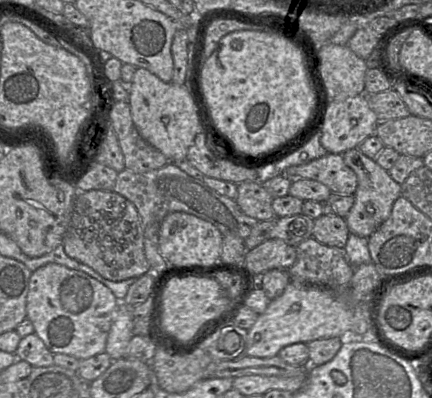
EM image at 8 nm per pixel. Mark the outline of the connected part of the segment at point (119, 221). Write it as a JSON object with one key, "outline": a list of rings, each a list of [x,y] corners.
{"outline":[[[113,191],[78,192],[62,244],[67,256],[89,266],[110,281],[138,278],[150,271],[150,264],[144,252],[143,228],[139,213],[131,201]]]}

